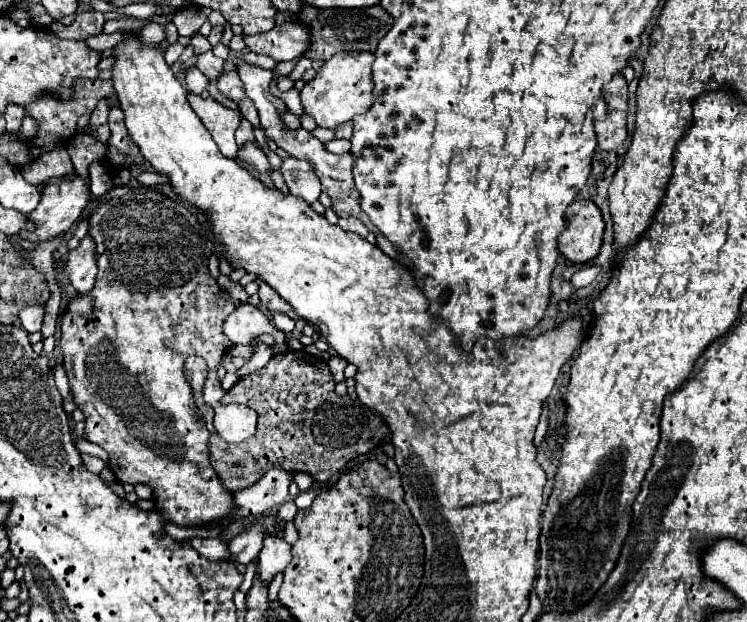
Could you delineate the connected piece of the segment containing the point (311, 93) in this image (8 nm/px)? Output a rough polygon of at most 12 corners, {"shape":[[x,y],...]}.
{"shape":[[345,50],[301,90],[317,126],[373,106],[375,56]]}

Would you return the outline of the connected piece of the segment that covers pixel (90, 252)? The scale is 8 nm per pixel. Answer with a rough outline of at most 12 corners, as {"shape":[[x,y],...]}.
{"shape":[[89,234],[69,252],[63,270],[78,294],[89,294],[97,274]]}

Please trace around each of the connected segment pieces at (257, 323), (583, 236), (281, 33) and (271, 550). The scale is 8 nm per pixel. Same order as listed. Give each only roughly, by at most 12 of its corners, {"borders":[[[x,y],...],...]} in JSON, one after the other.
{"borders":[[[249,302],[223,324],[233,344],[251,344],[261,334],[274,337],[274,355],[286,352],[285,334]],[[577,198],[565,212],[559,252],[589,262],[603,244],[597,204]],[[301,22],[245,36],[249,52],[293,60],[309,48]],[[265,538],[259,580],[271,584],[291,562],[283,538]]]}

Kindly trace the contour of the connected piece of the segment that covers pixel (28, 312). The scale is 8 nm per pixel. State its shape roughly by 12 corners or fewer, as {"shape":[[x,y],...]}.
{"shape":[[27,306],[19,314],[27,332],[41,330],[43,306]]}

